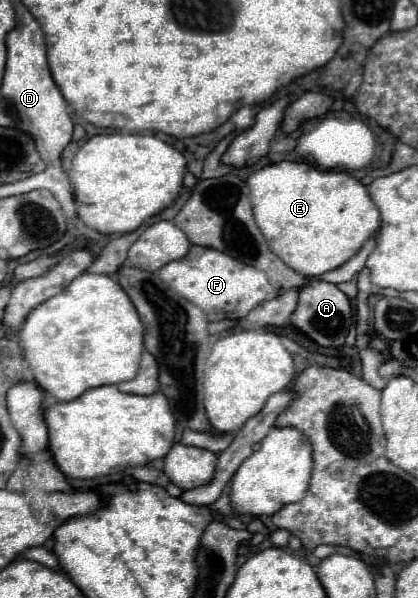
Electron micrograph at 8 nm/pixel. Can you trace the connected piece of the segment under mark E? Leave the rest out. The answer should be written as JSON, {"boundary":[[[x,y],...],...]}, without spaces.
{"boundary":[[[282,160],[282,162],[278,162],[278,164],[268,164],[268,166],[264,166],[264,168],[260,168],[260,170],[252,172],[252,174],[248,176],[242,187],[240,198],[234,208],[233,216],[244,224],[250,234],[252,234],[252,226],[256,226],[256,228],[264,234],[264,238],[266,238],[270,250],[272,250],[282,262],[286,262],[292,270],[296,270],[296,272],[302,274],[302,276],[320,276],[320,274],[324,274],[324,272],[330,272],[330,270],[342,266],[344,262],[348,262],[348,260],[362,248],[362,244],[370,238],[370,234],[380,228],[380,212],[378,212],[376,204],[372,202],[372,198],[370,198],[370,194],[368,194],[368,188],[366,188],[362,182],[358,182],[354,176],[350,176],[350,174],[346,174],[346,172],[324,172],[324,170],[318,170],[316,166],[310,166],[310,164],[304,164],[304,162],[288,162],[288,160]]]}

